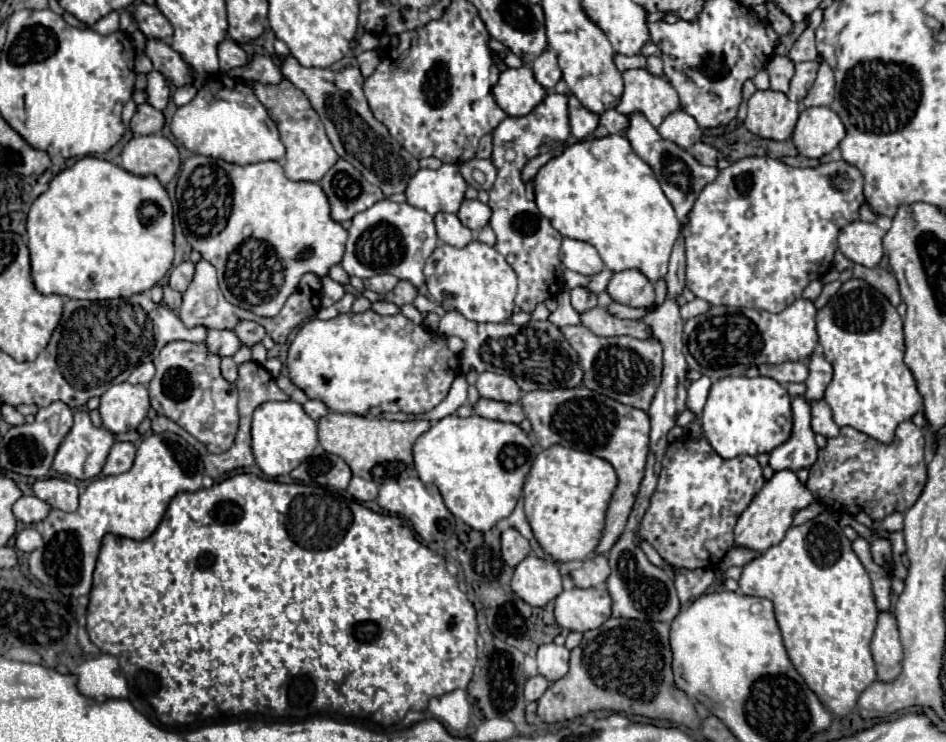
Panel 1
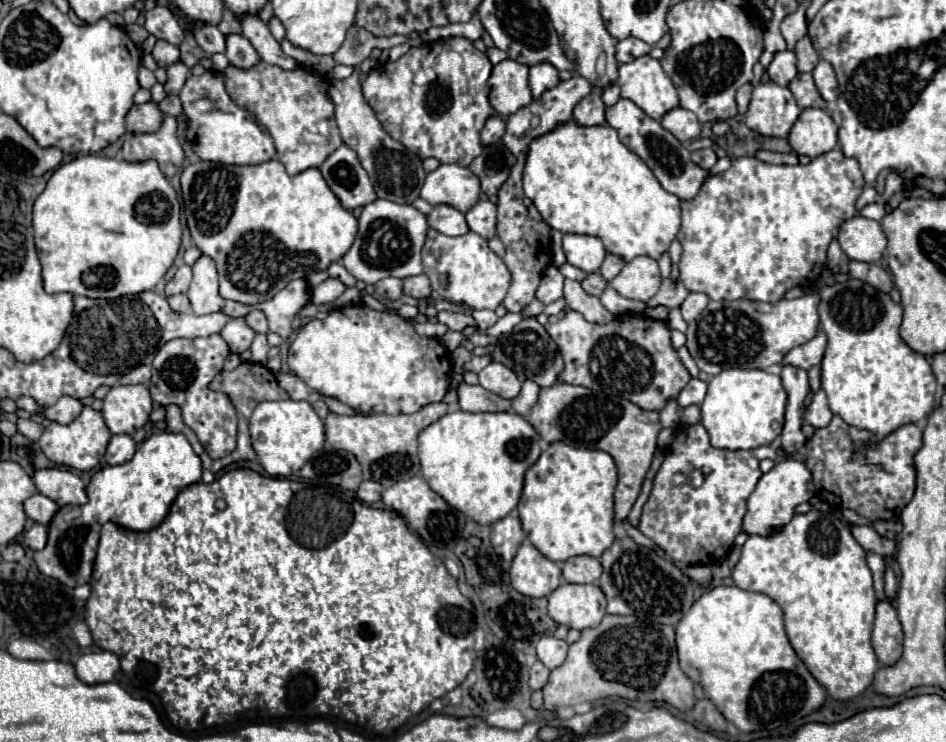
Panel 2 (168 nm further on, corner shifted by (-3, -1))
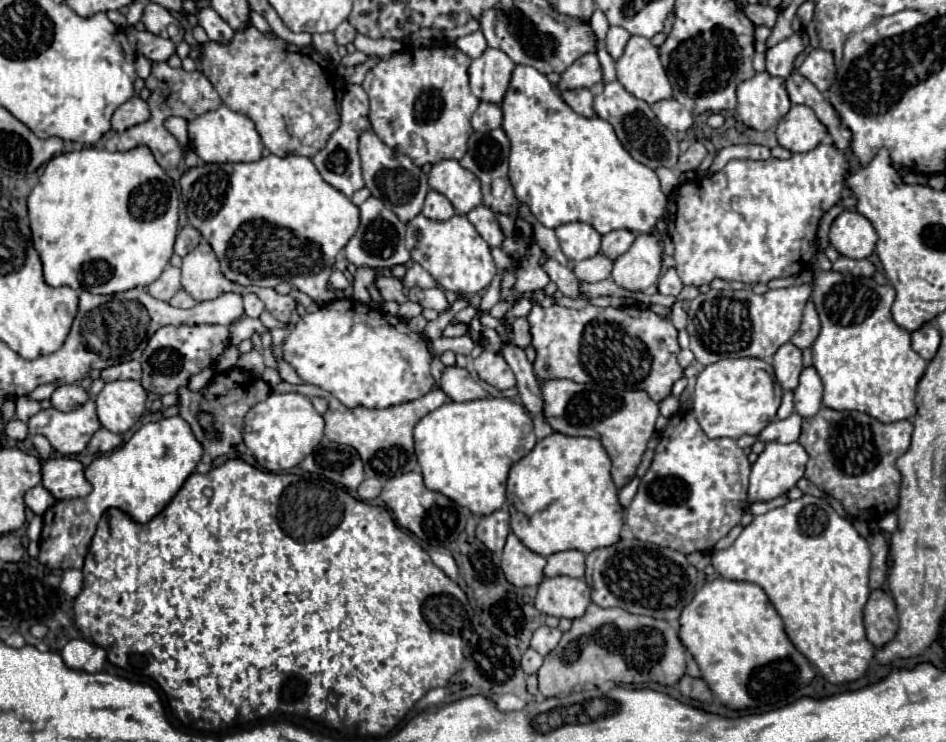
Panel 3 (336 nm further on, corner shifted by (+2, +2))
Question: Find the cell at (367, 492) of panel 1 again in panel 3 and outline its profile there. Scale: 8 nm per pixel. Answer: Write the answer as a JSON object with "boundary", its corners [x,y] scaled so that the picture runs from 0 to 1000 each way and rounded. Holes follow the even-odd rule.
{"boundary":[[[387,644],[378,658],[378,668],[383,674],[395,674],[402,668],[402,663],[404,663],[404,650],[397,644]]]}

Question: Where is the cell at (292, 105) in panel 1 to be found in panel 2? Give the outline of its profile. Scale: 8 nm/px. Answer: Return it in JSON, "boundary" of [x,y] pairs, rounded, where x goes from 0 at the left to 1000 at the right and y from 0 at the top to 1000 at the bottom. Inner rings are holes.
{"boundary":[[[272,85],[267,93],[251,93],[242,88],[238,115],[251,142],[263,147],[278,171],[286,179],[293,201],[293,214],[305,236],[316,236],[325,228],[337,228],[341,217],[360,198],[356,166],[352,163],[352,139],[339,125],[339,104],[333,98],[305,98],[291,88]]]}

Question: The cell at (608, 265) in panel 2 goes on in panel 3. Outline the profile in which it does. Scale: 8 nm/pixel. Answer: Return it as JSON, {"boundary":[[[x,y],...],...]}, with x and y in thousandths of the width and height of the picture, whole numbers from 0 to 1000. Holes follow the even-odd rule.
{"boundary":[[[647,310],[636,318],[636,340],[643,342],[643,348],[651,350],[655,342],[660,342],[666,334],[670,321],[672,315],[668,310]]]}

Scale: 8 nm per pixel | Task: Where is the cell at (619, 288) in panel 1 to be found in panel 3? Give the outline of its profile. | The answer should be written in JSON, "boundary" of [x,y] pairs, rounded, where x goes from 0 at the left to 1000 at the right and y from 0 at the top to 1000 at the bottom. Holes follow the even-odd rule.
{"boundary":[[[674,315],[664,340],[651,348],[647,375],[662,391],[681,394],[693,383],[700,364],[700,329],[691,315]]]}

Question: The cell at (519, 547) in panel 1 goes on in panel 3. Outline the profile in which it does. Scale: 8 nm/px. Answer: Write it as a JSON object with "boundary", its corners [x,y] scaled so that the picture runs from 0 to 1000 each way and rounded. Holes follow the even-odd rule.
{"boundary":[[[524,687],[516,695],[510,695],[503,709],[503,725],[512,730],[512,736],[520,744],[531,744],[535,722],[539,717],[537,709],[537,687]]]}

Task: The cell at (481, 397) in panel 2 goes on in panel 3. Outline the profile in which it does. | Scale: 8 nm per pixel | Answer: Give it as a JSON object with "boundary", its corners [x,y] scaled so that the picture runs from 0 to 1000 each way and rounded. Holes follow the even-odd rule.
{"boundary":[[[471,493],[467,499],[465,523],[480,539],[480,542],[495,542],[514,536],[514,520],[493,496],[486,493]]]}

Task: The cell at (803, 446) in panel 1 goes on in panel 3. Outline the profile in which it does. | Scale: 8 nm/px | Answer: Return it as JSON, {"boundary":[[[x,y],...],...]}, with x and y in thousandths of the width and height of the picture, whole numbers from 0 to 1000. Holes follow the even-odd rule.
{"boundary":[[[837,461],[827,464],[822,469],[822,474],[818,477],[816,493],[818,493],[818,504],[820,504],[822,518],[827,523],[839,526],[844,507],[846,507],[846,499],[850,496],[848,493],[848,472],[841,469]]]}

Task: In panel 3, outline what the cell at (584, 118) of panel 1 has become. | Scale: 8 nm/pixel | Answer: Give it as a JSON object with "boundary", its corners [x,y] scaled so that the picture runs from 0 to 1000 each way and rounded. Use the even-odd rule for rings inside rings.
{"boundary":[[[615,119],[615,121],[596,121],[592,124],[594,135],[613,156],[619,156],[619,159],[626,159],[628,156],[628,148],[626,148],[626,124]]]}

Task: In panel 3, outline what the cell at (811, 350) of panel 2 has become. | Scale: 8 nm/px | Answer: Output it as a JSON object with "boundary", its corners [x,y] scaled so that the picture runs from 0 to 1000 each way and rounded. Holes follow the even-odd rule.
{"boundary":[[[858,404],[852,407],[852,415],[850,415],[850,429],[848,429],[848,439],[846,445],[837,453],[837,464],[841,464],[844,469],[854,469],[860,458],[863,458],[863,450],[867,450],[867,431],[865,431],[865,420],[863,420],[863,412]]]}

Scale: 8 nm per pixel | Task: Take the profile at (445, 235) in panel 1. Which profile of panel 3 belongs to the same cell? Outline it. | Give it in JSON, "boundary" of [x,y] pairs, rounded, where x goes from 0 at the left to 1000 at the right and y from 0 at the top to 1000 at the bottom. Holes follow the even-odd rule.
{"boundary":[[[452,256],[450,270],[448,270],[446,288],[448,288],[450,294],[457,294],[457,296],[474,296],[474,294],[478,294],[482,286],[480,286],[480,278],[476,275],[476,270],[474,270],[471,264],[467,264],[467,261],[461,259],[461,256]]]}

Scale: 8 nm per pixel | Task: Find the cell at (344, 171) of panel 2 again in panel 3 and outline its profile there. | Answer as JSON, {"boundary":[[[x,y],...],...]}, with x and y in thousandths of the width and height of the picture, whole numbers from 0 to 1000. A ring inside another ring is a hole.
{"boundary":[[[368,116],[366,127],[362,132],[362,159],[357,175],[349,183],[345,197],[330,213],[334,229],[338,237],[359,256],[366,264],[372,264],[376,256],[385,251],[383,229],[381,229],[381,210],[378,210],[378,186],[385,175],[391,175],[391,159],[389,159],[389,129],[383,121],[383,116]]]}

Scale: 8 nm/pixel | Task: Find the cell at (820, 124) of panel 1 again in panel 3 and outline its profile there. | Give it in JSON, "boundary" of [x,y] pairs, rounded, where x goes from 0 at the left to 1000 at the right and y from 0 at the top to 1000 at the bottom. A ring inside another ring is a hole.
{"boundary":[[[837,143],[835,151],[822,164],[822,194],[835,205],[860,202],[873,183],[873,170],[858,154],[854,143]]]}

